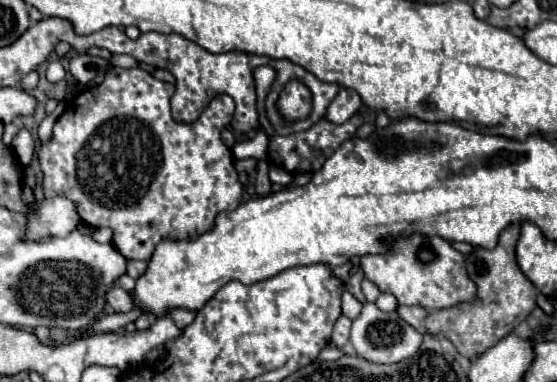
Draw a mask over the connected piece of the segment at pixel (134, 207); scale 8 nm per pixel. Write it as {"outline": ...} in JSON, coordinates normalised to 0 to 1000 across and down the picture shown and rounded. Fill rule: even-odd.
{"outline":[[[203,178],[178,225],[149,236],[120,272],[95,330],[92,361],[77,372],[66,398],[81,518],[117,513],[135,529],[149,586],[163,597],[199,597],[203,639],[224,675],[264,686],[293,618],[346,623],[375,602],[393,555],[422,550],[433,529],[436,487],[418,440],[418,403],[397,372],[397,340],[411,330],[422,293],[418,257],[408,246],[382,251],[361,304],[336,325],[307,304],[311,246],[311,220],[278,209],[264,183]],[[138,429],[142,450],[149,445],[149,482],[138,466]]]}

